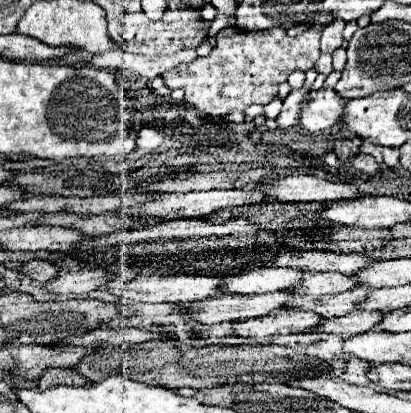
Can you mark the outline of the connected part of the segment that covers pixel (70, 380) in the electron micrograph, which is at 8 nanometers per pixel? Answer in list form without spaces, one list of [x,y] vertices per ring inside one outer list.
[[[48,369],[42,379],[38,381],[38,387],[40,389],[48,389],[48,387],[54,387],[54,385],[76,385],[76,387],[82,387],[86,385],[86,379],[82,375],[78,375],[76,371],[72,369]]]

